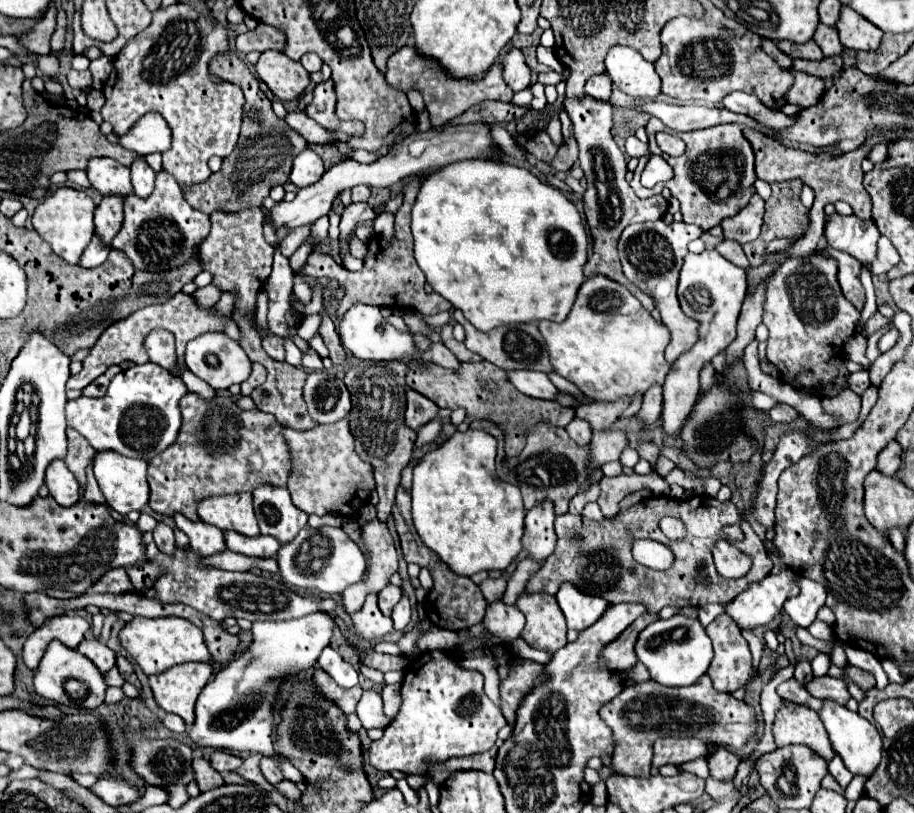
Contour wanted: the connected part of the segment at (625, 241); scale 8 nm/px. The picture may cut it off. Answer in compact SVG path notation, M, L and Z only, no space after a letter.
M656 220L656 222L626 226L618 242L624 276L632 284L636 284L642 292L654 298L656 308L660 310L662 322L668 326L672 334L672 340L666 348L666 360L670 364L678 360L682 352L688 352L688 348L698 342L698 322L686 318L686 314L680 310L680 304L676 298L676 286L678 286L678 272L682 268L682 260L688 254L688 242L700 236L702 236L702 228L698 226L690 226L686 222L674 222L672 226L666 226L662 220Z

